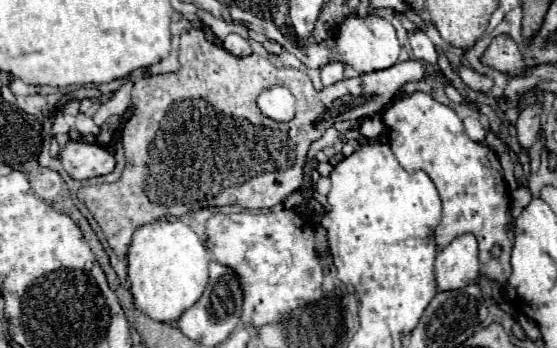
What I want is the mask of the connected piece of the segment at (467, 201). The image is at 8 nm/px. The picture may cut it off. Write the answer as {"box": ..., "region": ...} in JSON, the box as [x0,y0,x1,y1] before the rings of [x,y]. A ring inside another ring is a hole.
{"box":[384,93,514,285],"region":[[[412,93],[402,99],[392,101],[384,109],[386,135],[392,147],[392,153],[406,171],[424,171],[436,185],[442,199],[442,219],[434,229],[434,239],[440,249],[444,249],[452,239],[472,233],[478,239],[480,255],[480,273],[490,281],[506,285],[512,267],[510,253],[514,243],[514,217],[510,213],[510,191],[504,181],[504,171],[496,153],[484,145],[472,141],[464,133],[460,117],[436,101],[430,93]],[[492,245],[502,245],[502,255],[492,259]]]}

